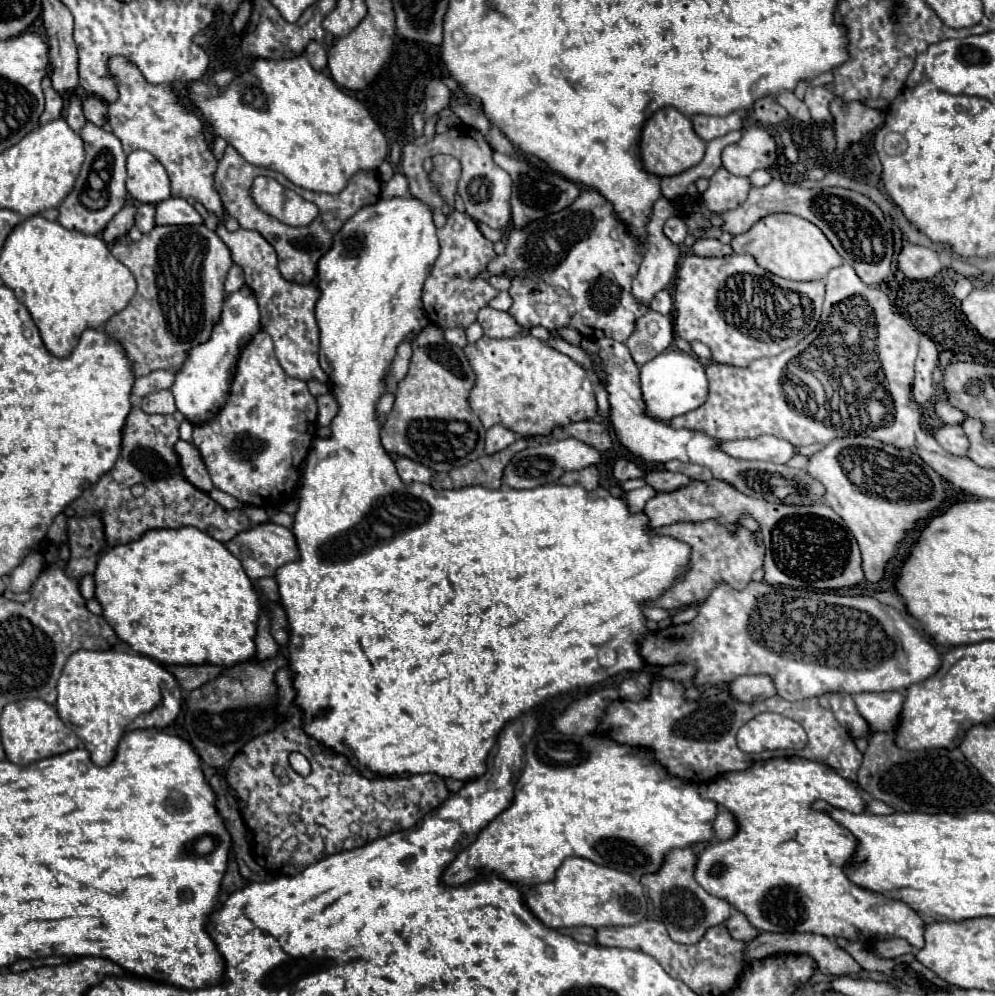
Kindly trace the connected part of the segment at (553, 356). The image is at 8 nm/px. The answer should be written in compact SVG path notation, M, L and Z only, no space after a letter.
M533 335L511 339L481 337L463 351L477 377L469 395L469 405L485 427L503 425L527 439L551 435L555 427L591 421L597 415L591 375L571 357Z

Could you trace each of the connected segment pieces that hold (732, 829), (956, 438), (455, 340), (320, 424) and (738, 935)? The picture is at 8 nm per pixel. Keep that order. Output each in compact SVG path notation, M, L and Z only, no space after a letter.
M721 809L713 823L713 829L715 829L715 841L731 839L737 833L737 821L735 821L733 813L727 809Z
M943 425L939 429L933 429L933 435L937 439L937 443L951 455L955 457L965 457L967 455L967 449L969 449L969 441L967 441L967 435L963 433L963 429L957 425L957 427L949 427L949 425Z
M447 329L443 331L445 341L449 341L451 345L459 345L465 347L465 329Z
M331 393L317 397L317 405L319 405L319 417L317 417L317 437L329 437L331 435L331 421L335 417L335 413L339 411L339 405L335 401L335 397Z
M733 913L729 919L727 919L727 929L729 929L729 933L731 933L731 937L733 939L737 939L737 941L745 941L745 943L749 943L749 941L753 941L757 935L759 935L759 931L747 921L747 917L743 915L743 913Z

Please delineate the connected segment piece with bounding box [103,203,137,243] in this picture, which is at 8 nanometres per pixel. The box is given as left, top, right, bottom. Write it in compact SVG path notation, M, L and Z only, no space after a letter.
M133 203L125 205L125 207L111 219L111 223L107 225L107 229L103 231L103 239L105 239L107 243L113 243L117 237L125 235L125 233L133 227L133 223L135 223L135 213L137 213L137 207L135 207Z

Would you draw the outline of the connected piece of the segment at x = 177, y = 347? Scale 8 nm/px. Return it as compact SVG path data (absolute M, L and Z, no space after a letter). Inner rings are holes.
M167 225L155 227L139 241L115 241L111 253L135 275L137 293L123 311L115 313L105 323L105 331L123 343L137 377L157 369L177 373L187 353L195 345L205 343L211 337L211 329L219 323L225 301L223 283L233 265L227 245L205 225ZM193 235L195 249L181 245L183 237L193 239Z

